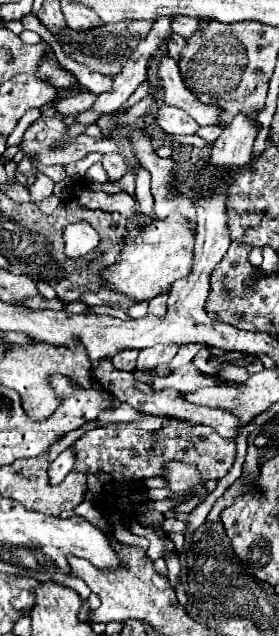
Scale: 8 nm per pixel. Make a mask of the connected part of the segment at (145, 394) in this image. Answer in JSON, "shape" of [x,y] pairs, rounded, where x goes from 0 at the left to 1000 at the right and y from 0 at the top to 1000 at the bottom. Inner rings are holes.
{"shape":[[[376,563],[376,566],[355,566],[355,575],[333,579],[326,585],[326,597],[348,601],[362,610],[384,610],[398,613],[398,619],[427,629],[427,632],[448,632],[462,638],[477,638],[484,645],[498,648],[520,648],[520,651],[563,651],[563,654],[606,654],[606,657],[634,657],[634,660],[663,660],[663,664],[699,664],[699,667],[735,667],[735,670],[756,670],[778,676],[785,686],[799,689],[828,689],[842,692],[864,679],[864,673],[849,670],[849,657],[835,657],[821,648],[792,648],[792,645],[763,645],[763,642],[728,642],[728,638],[699,638],[685,632],[670,632],[663,626],[649,626],[649,619],[627,613],[627,610],[548,610],[541,604],[520,604],[505,597],[491,597],[470,585],[427,585],[405,579],[398,566]]]}

